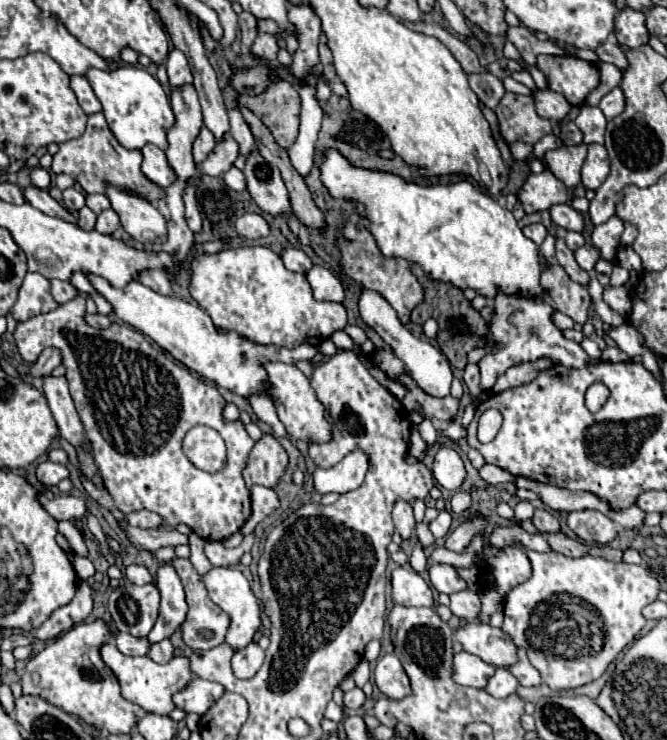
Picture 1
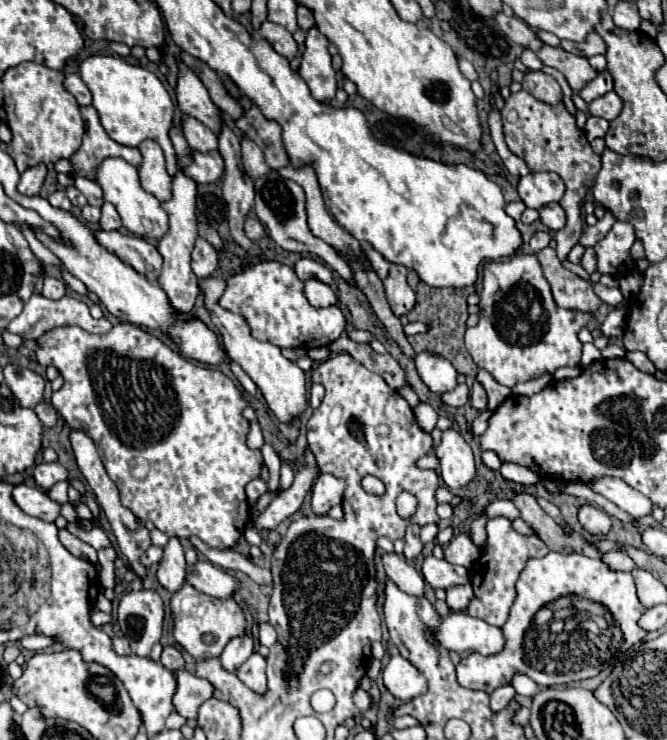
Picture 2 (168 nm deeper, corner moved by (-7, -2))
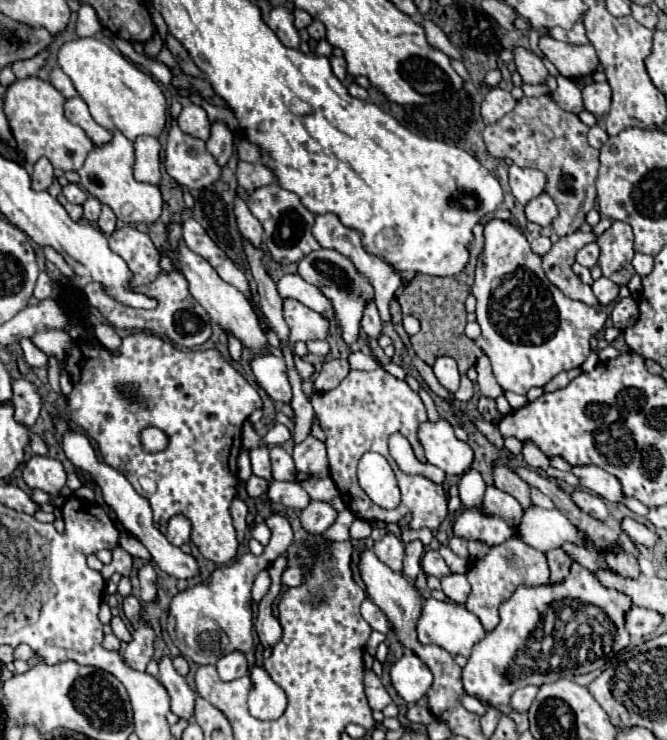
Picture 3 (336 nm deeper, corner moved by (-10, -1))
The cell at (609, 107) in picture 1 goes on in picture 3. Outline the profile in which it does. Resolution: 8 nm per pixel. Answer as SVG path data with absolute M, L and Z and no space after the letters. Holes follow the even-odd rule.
M606 82L586 84L582 88L582 100L584 100L584 108L588 112L592 112L594 116L602 116L610 110L610 102L612 102L610 86Z

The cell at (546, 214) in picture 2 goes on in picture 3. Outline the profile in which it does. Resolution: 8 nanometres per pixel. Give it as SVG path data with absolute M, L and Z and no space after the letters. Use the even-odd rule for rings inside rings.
M540 194L540 196L532 198L532 200L526 204L524 212L526 212L528 222L536 222L536 224L540 224L540 226L550 226L552 220L554 220L556 214L558 214L558 212L556 212L556 206L554 206L554 202L552 202L552 198L550 198L548 194Z

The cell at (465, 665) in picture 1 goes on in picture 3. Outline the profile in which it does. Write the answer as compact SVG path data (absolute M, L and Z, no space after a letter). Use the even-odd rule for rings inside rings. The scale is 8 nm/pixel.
M572 564L570 574L568 574L568 578L566 578L562 584L556 584L556 586L546 584L546 586L536 586L536 588L520 586L520 588L512 594L512 598L506 600L506 602L500 606L500 622L498 622L498 626L496 626L490 634L486 634L486 638L484 638L482 642L478 642L478 644L474 646L474 650L472 650L470 658L468 658L468 664L462 668L462 684L464 684L464 692L470 694L470 696L474 696L474 698L478 698L478 700L484 702L486 706L504 708L504 706L508 706L510 696L512 696L518 688L524 688L526 684L540 686L540 684L554 682L554 680L560 680L560 678L568 678L568 680L570 680L570 678L576 676L576 674L586 674L586 672L592 672L592 670L602 668L602 666L616 654L616 650L622 650L622 646L628 646L628 644L630 644L630 636L628 636L626 626L624 626L624 614L628 612L630 606L632 606L632 600L630 600L626 594L616 592L616 590L610 590L610 588L604 588L604 586L596 580L596 576L594 576L590 570L582 568L580 564Z

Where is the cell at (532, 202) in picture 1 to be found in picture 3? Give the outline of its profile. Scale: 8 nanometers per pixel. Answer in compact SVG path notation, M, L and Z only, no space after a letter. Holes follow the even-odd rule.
M512 164L508 170L508 178L510 178L510 190L520 204L530 202L532 198L544 192L546 178L536 168L520 168Z

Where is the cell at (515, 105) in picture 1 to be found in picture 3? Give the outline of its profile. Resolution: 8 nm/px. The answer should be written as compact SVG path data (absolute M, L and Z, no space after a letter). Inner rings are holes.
M548 94L538 96L538 98L524 96L522 100L518 100L516 108L510 114L506 114L504 118L500 118L494 124L488 124L482 132L484 144L494 158L510 158L518 166L530 166L530 168L544 172L544 176L546 176L544 192L554 200L554 204L558 208L558 216L552 222L552 228L558 236L576 232L580 228L580 224L584 222L584 216L594 208L594 202L596 202L596 178L598 178L600 160L598 160L598 150L586 142L586 134L588 134L588 126L582 124L576 114L562 110ZM544 126L552 132L552 138L546 136Z

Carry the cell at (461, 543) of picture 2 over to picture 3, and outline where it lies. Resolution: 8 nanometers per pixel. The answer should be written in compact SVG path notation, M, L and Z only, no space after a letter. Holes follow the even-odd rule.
M450 538L450 542L448 542L448 548L454 552L454 554L458 554L458 556L462 556L462 558L468 558L468 550L466 550L466 540L464 538Z

